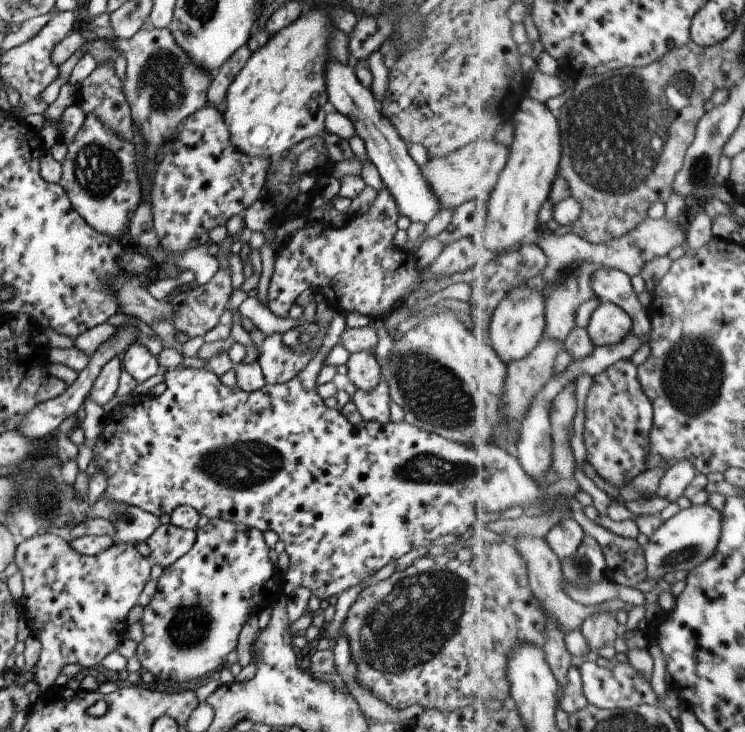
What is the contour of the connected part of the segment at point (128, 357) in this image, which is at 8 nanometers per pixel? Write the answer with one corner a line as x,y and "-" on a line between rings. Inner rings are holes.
138,342
130,345
120,357
123,370
134,376
140,389
148,378
163,371
162,366
158,364
157,357
152,355
146,346

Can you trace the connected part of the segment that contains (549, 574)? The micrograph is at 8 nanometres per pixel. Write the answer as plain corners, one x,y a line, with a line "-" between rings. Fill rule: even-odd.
519,536
514,539
518,550
522,552
531,567
531,585
540,599
543,609
549,618
554,618
556,622
562,622
566,634
572,630
580,630
587,618
598,613
598,605
586,606
576,602
566,590
564,590
564,571
561,558
555,553
555,550
548,544
545,538
532,538
532,536

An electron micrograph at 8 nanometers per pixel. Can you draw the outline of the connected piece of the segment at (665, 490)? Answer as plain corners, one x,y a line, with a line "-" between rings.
691,460
678,462
676,466
669,468
661,479
658,495
670,503
677,502
684,496
686,488
696,480
698,474
698,468

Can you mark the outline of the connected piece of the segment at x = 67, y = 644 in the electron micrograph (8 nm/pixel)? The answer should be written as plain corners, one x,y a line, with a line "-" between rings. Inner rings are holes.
59,532
40,533
24,540
16,547
14,562
22,573
24,594
21,608
31,634
42,644
42,650
31,673
40,692
49,692
64,666
80,664
93,669
118,648
123,641
128,623
126,616
136,604
144,586
151,580
151,566
146,557
140,555
135,545
115,542
108,550
97,555
78,554
69,544
66,535

